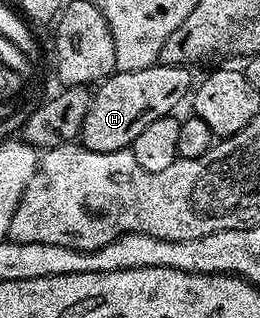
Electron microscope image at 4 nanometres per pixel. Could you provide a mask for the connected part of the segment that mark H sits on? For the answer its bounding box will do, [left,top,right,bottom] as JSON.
[79,63,193,151]

